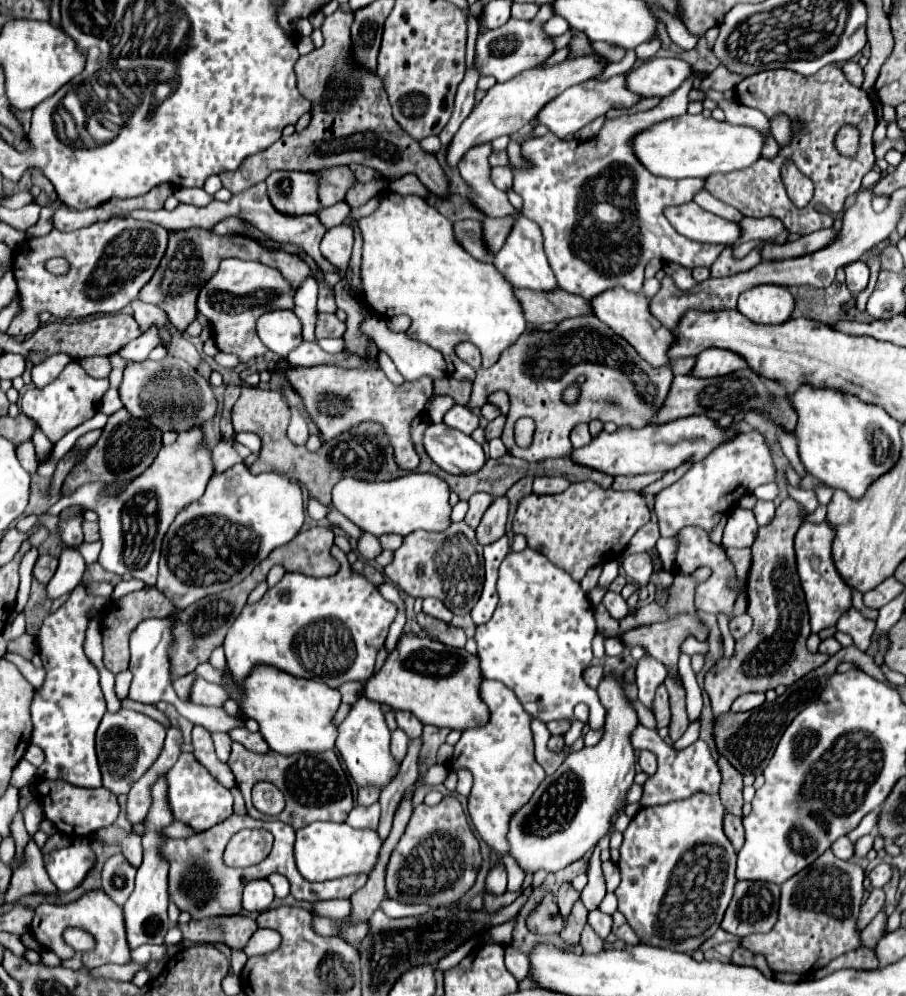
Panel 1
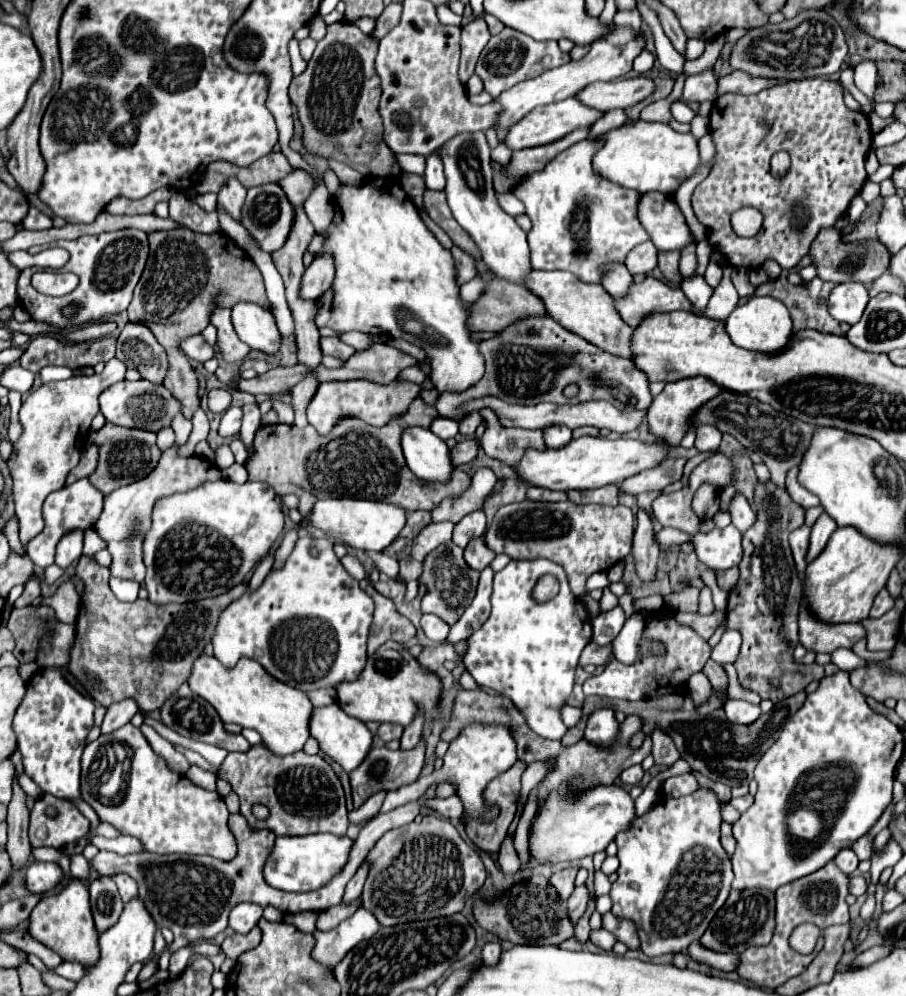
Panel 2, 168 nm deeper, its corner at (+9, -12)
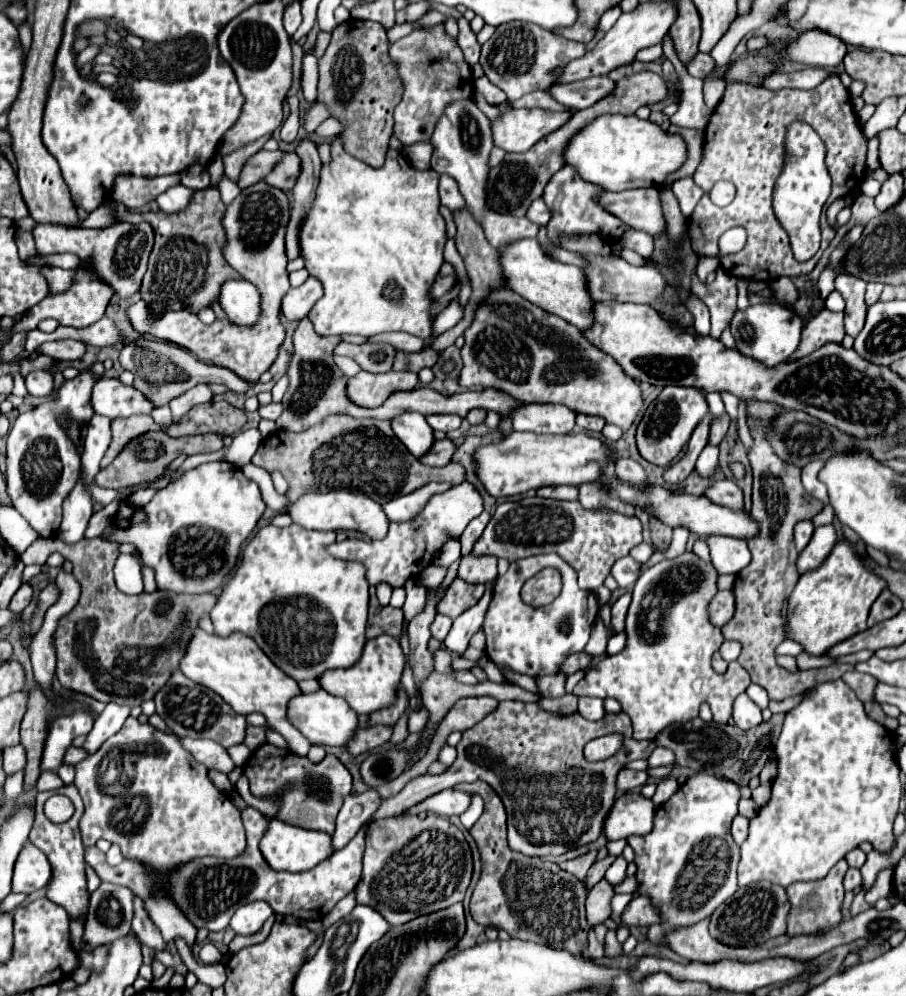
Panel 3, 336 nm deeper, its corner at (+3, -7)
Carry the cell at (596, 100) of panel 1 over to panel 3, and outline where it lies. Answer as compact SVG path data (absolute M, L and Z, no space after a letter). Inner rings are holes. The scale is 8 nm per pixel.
M508 108L500 114L498 120L490 122L494 146L498 146L506 152L526 152L540 138L544 138L546 134L564 126L570 116L572 116L570 112L548 112L548 110L538 110L538 108L532 108L532 110L528 110L528 108Z

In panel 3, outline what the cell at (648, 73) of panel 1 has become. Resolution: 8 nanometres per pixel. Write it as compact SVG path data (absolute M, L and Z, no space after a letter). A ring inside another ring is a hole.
M592 76L580 82L566 82L564 86L550 86L548 94L574 110L588 108L608 96L614 90L614 82L608 76Z

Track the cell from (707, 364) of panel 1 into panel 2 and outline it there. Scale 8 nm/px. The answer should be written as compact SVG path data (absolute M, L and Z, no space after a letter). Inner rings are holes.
M700 375L694 379L680 379L678 383L668 383L664 391L658 397L654 397L648 409L648 429L654 433L654 437L666 439L666 443L670 443L672 447L680 445L686 431L690 431L690 413L694 413L702 403L706 403L718 393L720 387L710 379L702 379Z

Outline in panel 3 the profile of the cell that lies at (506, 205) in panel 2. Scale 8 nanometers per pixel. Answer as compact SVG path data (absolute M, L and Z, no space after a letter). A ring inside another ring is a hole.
M538 198L538 200L534 200L532 202L532 206L528 208L528 214L526 214L532 222L536 222L536 224L540 224L540 226L546 226L548 224L548 220L552 218L552 212L548 210L548 206L544 204L544 200L542 198Z

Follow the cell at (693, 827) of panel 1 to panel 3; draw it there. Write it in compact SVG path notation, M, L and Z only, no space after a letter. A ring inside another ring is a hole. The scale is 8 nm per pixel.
M704 772L694 774L658 808L650 834L628 838L628 844L636 852L638 892L652 898L664 924L674 928L696 924L736 892L740 852L730 836L730 824L738 814L738 800L740 788L728 778Z

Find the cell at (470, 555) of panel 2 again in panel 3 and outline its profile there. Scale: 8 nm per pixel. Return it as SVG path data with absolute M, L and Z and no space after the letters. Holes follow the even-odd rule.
M462 556L458 576L468 584L488 584L496 580L494 556Z

